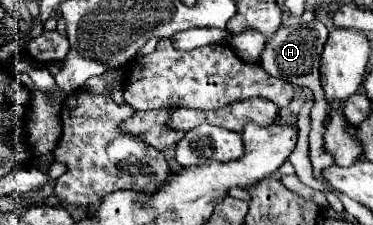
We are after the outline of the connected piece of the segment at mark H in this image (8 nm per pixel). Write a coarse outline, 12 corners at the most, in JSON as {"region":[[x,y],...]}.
{"region":[[300,18],[282,24],[264,46],[260,66],[310,88],[310,160],[314,176],[334,164],[322,144],[326,100],[320,54],[328,28]]}

